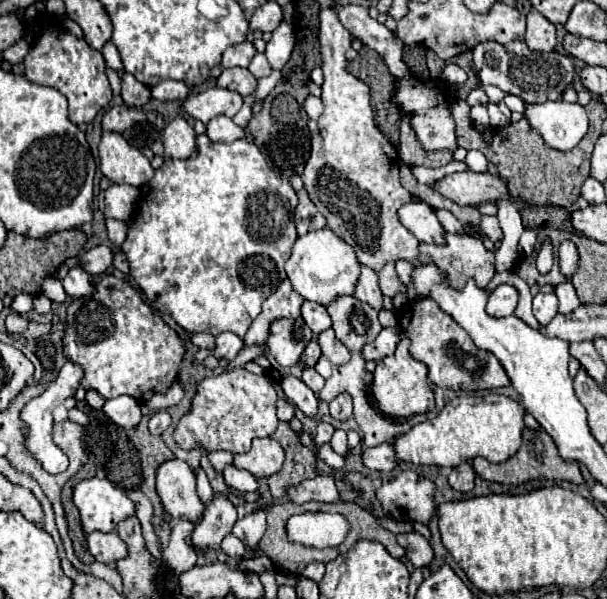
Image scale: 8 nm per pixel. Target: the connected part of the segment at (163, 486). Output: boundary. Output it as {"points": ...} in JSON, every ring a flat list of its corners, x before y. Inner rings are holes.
{"points":[[168,459,168,461,158,465,158,469,156,469,156,493,158,493,158,497,160,497,162,505,164,505,164,511,172,519,188,517,190,521,198,521,202,517,204,505,196,495,196,473,188,467,186,461]]}

